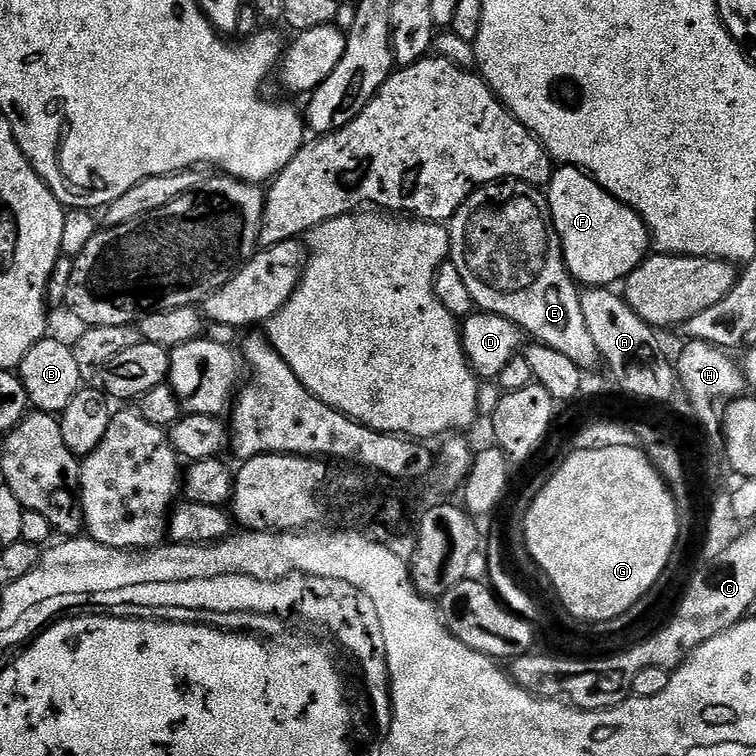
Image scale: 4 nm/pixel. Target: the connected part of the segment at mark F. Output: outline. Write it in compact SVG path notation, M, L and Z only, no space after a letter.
M571 166L557 167L546 185L546 195L556 233L564 247L564 267L568 269L577 285L589 288L616 286L627 280L628 275L644 263L650 252L650 237L644 219L630 205L611 196L584 169Z

